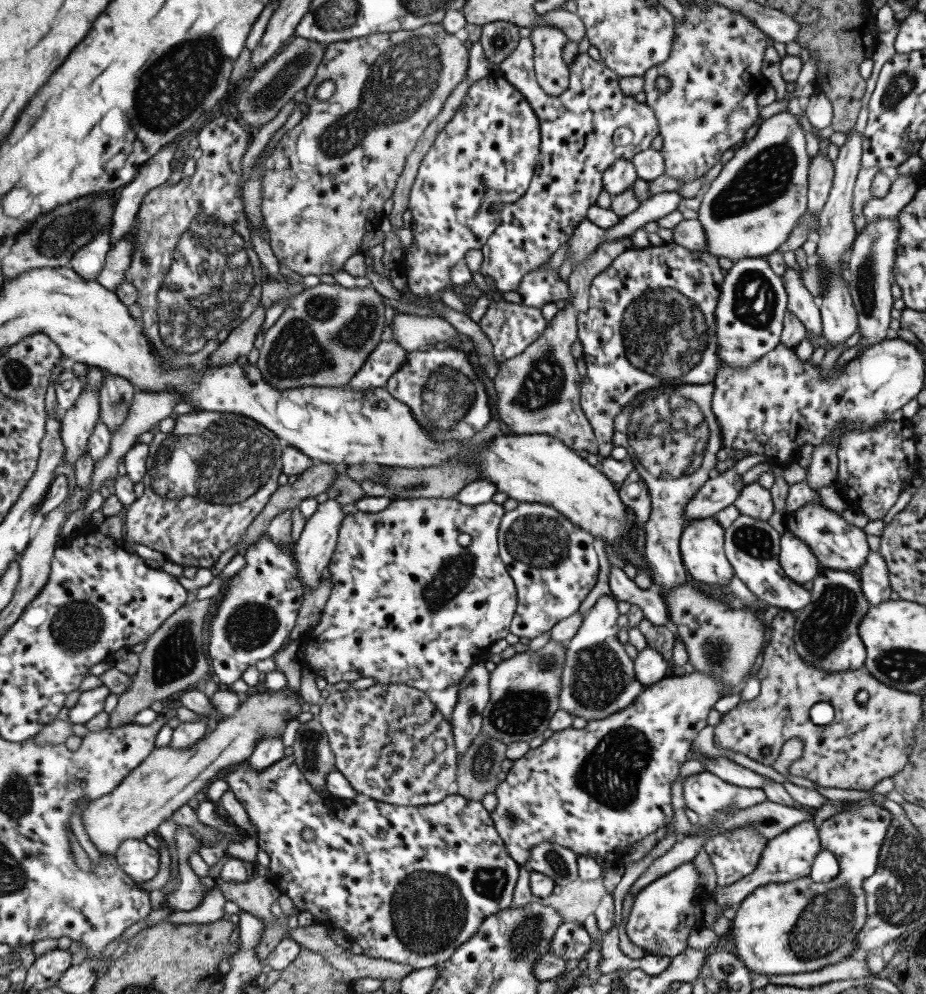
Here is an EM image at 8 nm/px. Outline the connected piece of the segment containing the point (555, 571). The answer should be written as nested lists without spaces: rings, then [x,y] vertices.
[[[519,503],[516,508],[504,513],[497,540],[499,555],[513,578],[517,592],[516,614],[512,619],[510,632],[519,638],[536,638],[551,630],[560,620],[576,613],[596,584],[600,564],[597,549],[594,546],[594,535],[574,525],[566,515],[550,505]]]

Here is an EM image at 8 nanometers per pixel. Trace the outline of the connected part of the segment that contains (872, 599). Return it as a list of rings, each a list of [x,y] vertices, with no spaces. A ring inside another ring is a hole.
[[[879,551],[868,554],[864,566],[860,568],[858,579],[871,606],[891,600],[893,590],[888,578],[888,564]]]

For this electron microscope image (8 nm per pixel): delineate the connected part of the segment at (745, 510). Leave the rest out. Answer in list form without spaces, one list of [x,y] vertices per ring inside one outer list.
[[[758,482],[750,483],[742,487],[734,505],[740,514],[767,521],[773,515],[773,502],[770,491]]]

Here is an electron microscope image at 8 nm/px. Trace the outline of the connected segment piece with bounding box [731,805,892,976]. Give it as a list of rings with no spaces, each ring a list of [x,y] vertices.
[[[876,805],[850,806],[845,812],[836,813],[824,820],[819,828],[822,851],[832,851],[839,863],[839,874],[831,882],[817,884],[807,875],[785,884],[766,884],[746,896],[739,904],[731,925],[737,956],[745,966],[758,974],[772,976],[816,972],[825,965],[848,959],[859,948],[858,936],[868,918],[866,891],[862,884],[878,868],[880,850],[891,821],[891,813]]]

